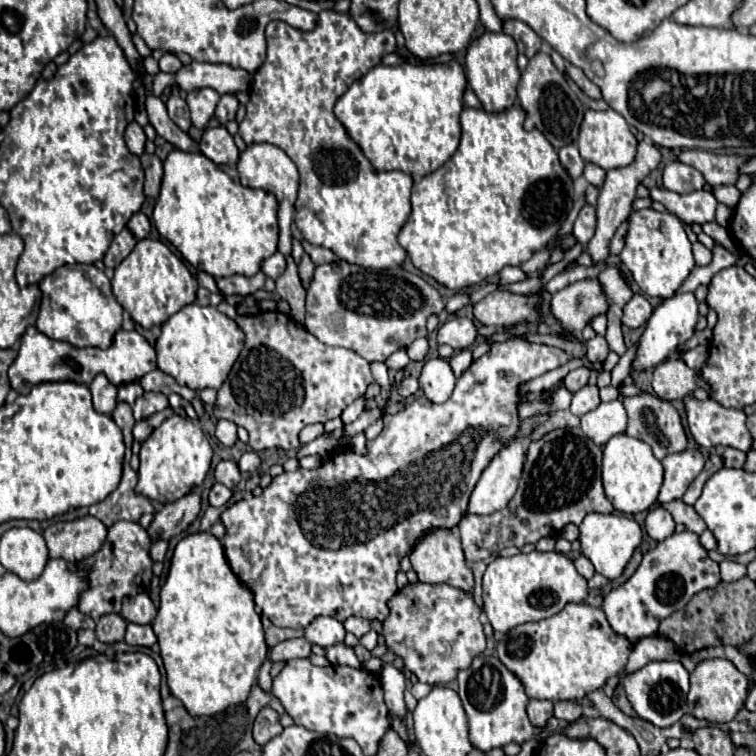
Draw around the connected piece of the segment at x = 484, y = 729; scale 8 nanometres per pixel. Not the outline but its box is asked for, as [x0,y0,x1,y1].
[458,655,538,751]

